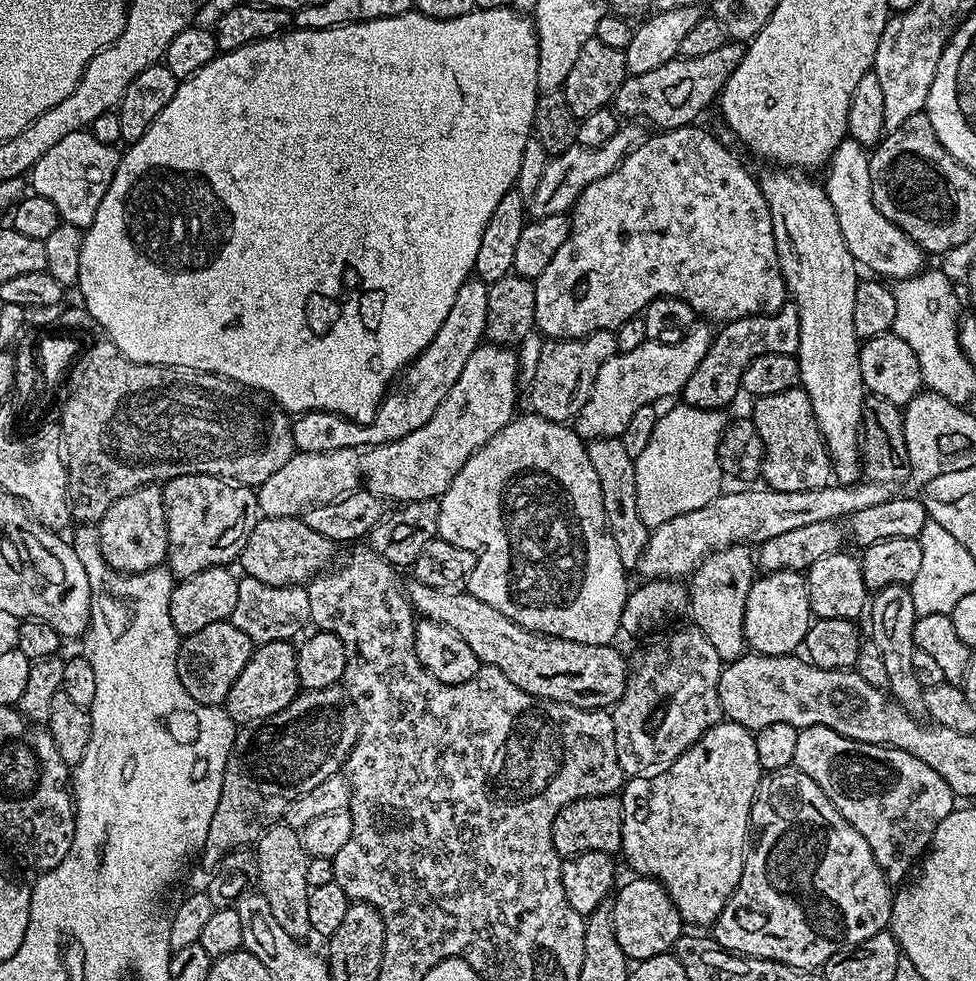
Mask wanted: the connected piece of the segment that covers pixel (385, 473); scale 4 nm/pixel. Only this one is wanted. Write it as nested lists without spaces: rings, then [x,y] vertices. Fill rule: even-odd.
[[[482,342],[470,354],[462,374],[458,374],[458,382],[450,386],[426,426],[418,426],[406,438],[373,448],[322,454],[293,451],[286,466],[258,485],[256,497],[261,513],[270,520],[299,517],[315,504],[329,504],[361,490],[388,502],[436,500],[454,482],[454,474],[466,466],[468,459],[514,418],[518,370],[517,353],[511,347]]]

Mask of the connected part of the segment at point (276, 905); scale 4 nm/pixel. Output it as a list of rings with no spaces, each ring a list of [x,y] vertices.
[[[277,822],[262,833],[254,851],[258,892],[266,898],[270,906],[270,914],[274,914],[278,926],[282,926],[286,934],[297,938],[309,935],[312,932],[310,913],[306,907],[309,890],[306,882],[306,866],[309,856],[302,846],[299,831],[289,824]]]

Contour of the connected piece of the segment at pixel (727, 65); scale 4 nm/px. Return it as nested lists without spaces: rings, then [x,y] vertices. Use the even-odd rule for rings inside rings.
[[[726,42],[702,58],[680,56],[675,60],[658,66],[658,70],[646,70],[646,74],[628,76],[616,92],[614,108],[621,117],[639,118],[649,125],[657,124],[660,130],[687,128],[708,107],[713,107],[724,83],[734,74],[738,62],[742,62],[745,45],[740,42]]]

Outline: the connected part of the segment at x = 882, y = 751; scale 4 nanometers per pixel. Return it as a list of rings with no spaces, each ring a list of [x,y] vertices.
[[[826,726],[800,729],[792,763],[799,772],[818,782],[822,794],[830,798],[842,818],[866,838],[889,882],[903,881],[903,876],[913,871],[942,818],[954,811],[950,786],[914,754],[887,748],[885,744],[858,742]]]

